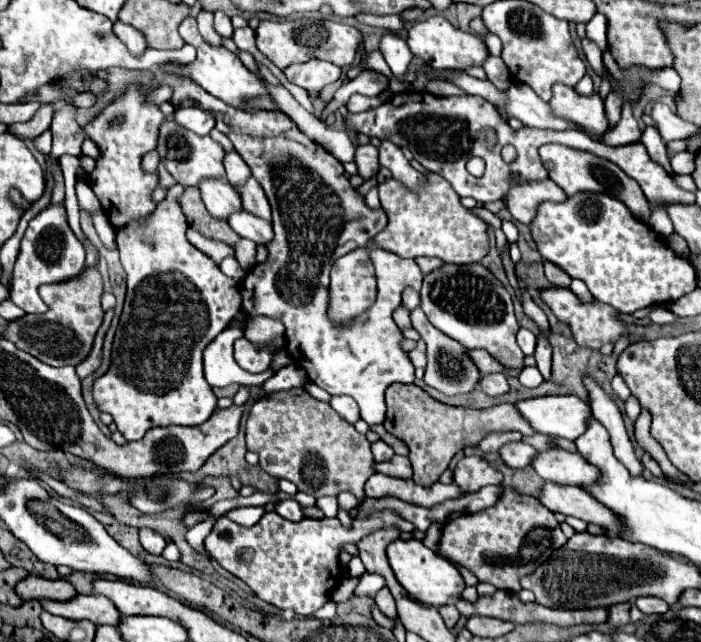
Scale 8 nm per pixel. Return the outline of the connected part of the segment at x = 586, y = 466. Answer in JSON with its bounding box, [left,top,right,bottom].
[531,448,601,488]

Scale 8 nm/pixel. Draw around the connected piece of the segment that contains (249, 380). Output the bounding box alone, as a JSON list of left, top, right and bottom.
[203,328,267,386]

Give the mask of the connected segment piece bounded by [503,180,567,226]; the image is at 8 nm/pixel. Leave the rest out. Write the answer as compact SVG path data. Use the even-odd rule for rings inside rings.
M543 180L535 184L517 184L503 198L507 200L511 216L529 226L537 214L539 204L567 200L567 194L553 180Z

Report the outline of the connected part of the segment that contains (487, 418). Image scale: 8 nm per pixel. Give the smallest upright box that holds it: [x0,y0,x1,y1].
[383,384,535,488]

